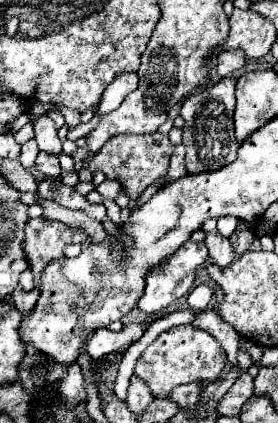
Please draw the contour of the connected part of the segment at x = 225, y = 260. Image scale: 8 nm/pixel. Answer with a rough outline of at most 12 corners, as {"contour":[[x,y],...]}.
{"contour":[[217,220],[205,222],[209,262],[225,268],[237,258],[231,242],[217,234]]}

